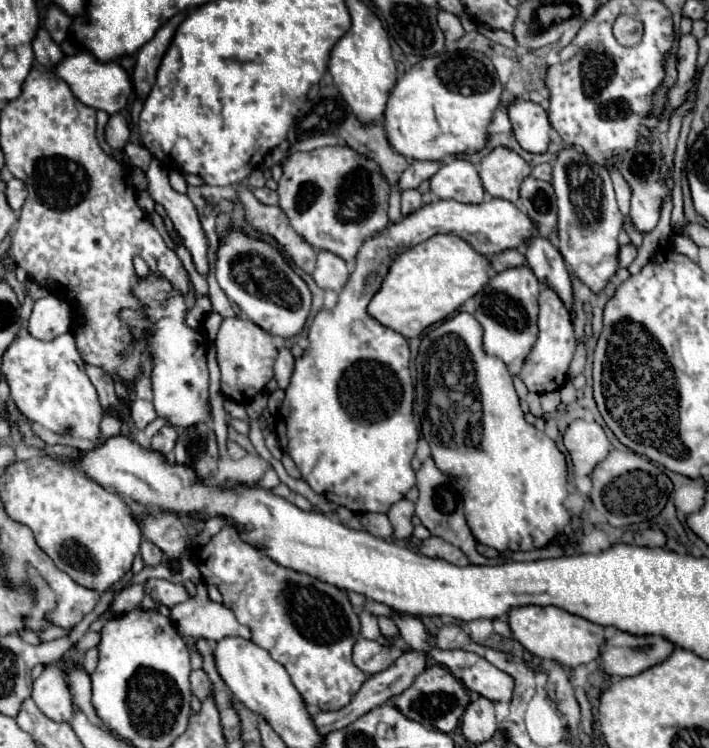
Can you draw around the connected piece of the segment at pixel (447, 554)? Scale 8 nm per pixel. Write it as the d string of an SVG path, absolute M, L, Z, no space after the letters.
M429 537L423 541L421 545L421 553L427 555L427 557L439 557L439 559L445 559L453 565L467 565L469 559L465 557L465 553L457 547L453 547L451 543L439 539L439 537Z

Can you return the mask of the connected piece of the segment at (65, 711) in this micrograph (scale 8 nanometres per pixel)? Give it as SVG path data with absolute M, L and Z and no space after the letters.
M53 663L33 683L33 701L53 721L69 721L73 717L73 701L63 673Z

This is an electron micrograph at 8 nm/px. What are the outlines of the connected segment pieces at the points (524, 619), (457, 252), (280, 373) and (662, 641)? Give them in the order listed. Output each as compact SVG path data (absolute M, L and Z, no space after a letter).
M515 607L509 613L509 625L513 631L513 637L531 653L541 659L557 661L559 665L567 669L575 669L581 663L591 663L599 659L599 647L605 641L605 627L595 625L587 619L581 619L577 615L571 615L557 607Z
M435 235L397 255L379 293L369 303L369 315L403 337L419 337L429 325L447 319L489 281L491 263L457 235Z
M287 347L279 349L279 357L275 361L275 379L277 379L281 389L285 389L289 385L293 367L295 367L295 357L291 355L291 351Z
M619 633L611 639L607 639L605 645L601 647L601 665L611 677L615 677L615 675L617 677L633 677L645 669L651 669L651 667L663 663L673 653L673 649L675 649L675 645L659 635L639 637L639 635L631 635L631 633Z

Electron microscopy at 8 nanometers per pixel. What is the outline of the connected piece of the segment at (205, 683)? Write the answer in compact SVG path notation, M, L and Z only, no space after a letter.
M203 669L191 673L191 689L193 689L193 695L199 701L205 701L207 699L207 695L211 691L211 683L209 683L209 679L207 679L207 675L205 675Z

